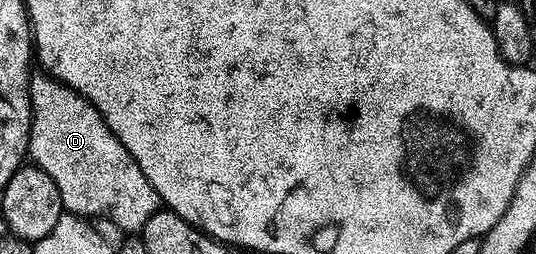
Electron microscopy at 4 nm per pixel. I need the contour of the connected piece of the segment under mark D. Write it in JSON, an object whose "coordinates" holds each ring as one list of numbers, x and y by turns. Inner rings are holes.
{"coordinates":[[47,73,39,74,33,74,28,80,28,92,30,93,30,101,32,102,32,124,30,125,30,133,28,134,28,155,31,162,35,166,42,168,46,173,46,177,50,177,50,181,54,181,54,185,58,185,58,197,62,201,64,211,67,214,79,215,81,217,101,215,102,218,109,219,120,231,130,231,126,233,143,232,146,221,150,221,150,217,154,217,154,213,161,210,162,207,154,185,150,185,150,181,146,181,146,173,142,169,138,169,138,161,134,161,134,157,130,157,126,145,122,145,122,141,118,141,118,137,114,137,114,133,106,125,102,113,98,113,96,106,85,95,80,95,73,87,67,87,65,83,58,82,57,79,52,78]]}

